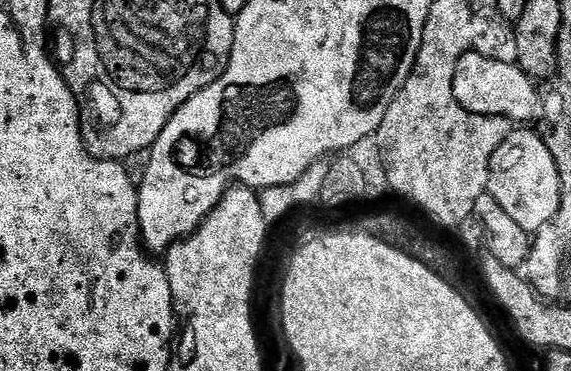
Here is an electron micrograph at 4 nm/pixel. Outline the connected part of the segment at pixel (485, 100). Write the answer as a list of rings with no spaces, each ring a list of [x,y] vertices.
[[[474,52],[461,56],[452,86],[457,104],[471,114],[497,116],[508,118],[513,124],[527,124],[541,110],[540,91],[535,91],[536,83],[527,77],[527,73],[517,64],[501,64],[501,60],[489,60],[489,56]]]

